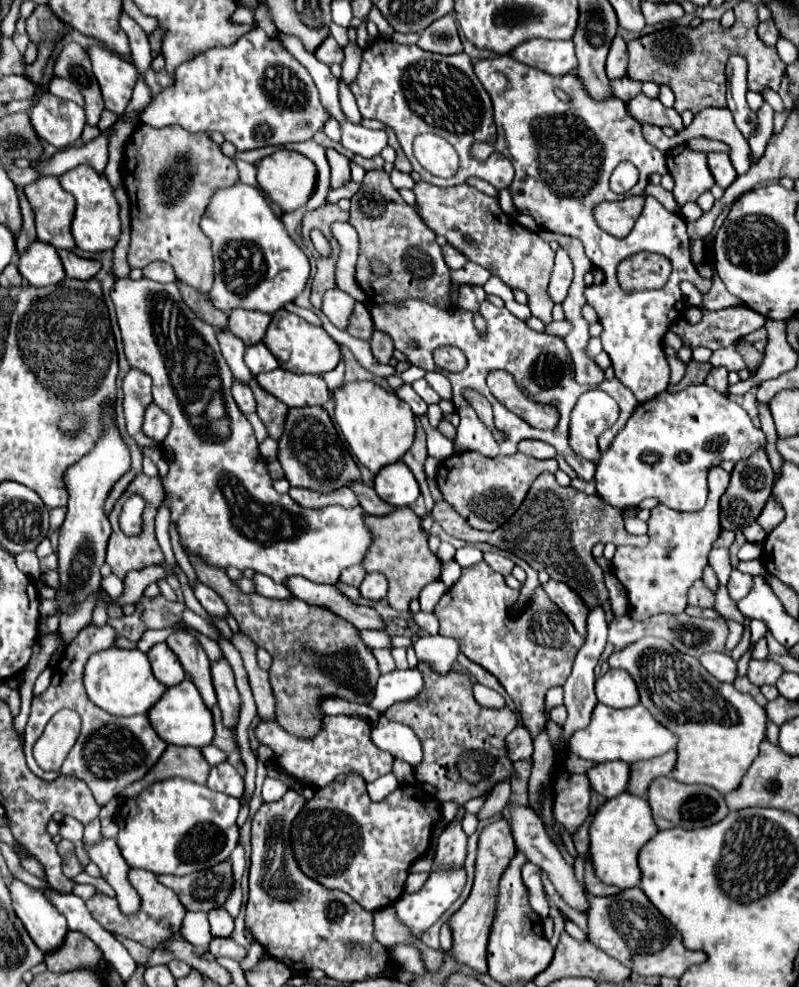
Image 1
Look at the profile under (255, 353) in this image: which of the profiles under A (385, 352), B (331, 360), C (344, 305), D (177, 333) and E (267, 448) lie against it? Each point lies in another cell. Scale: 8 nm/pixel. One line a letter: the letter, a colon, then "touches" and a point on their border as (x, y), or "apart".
A: apart
B: touches (271, 353)
C: apart
D: apart
E: apart

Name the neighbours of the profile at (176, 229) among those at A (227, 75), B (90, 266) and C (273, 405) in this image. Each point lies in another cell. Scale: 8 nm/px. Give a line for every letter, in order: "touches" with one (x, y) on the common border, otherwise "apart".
A: touches (173, 125)
B: apart
C: apart

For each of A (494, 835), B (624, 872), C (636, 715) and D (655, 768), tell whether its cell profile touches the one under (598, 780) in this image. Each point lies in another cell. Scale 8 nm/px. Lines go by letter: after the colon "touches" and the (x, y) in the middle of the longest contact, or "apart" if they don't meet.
A: apart
B: touches (617, 795)
C: touches (615, 760)
D: touches (629, 777)

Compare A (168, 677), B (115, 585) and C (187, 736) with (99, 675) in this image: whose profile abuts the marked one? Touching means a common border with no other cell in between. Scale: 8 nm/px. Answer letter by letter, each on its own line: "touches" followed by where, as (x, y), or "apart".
A: touches (153, 673)
B: apart
C: touches (158, 701)

